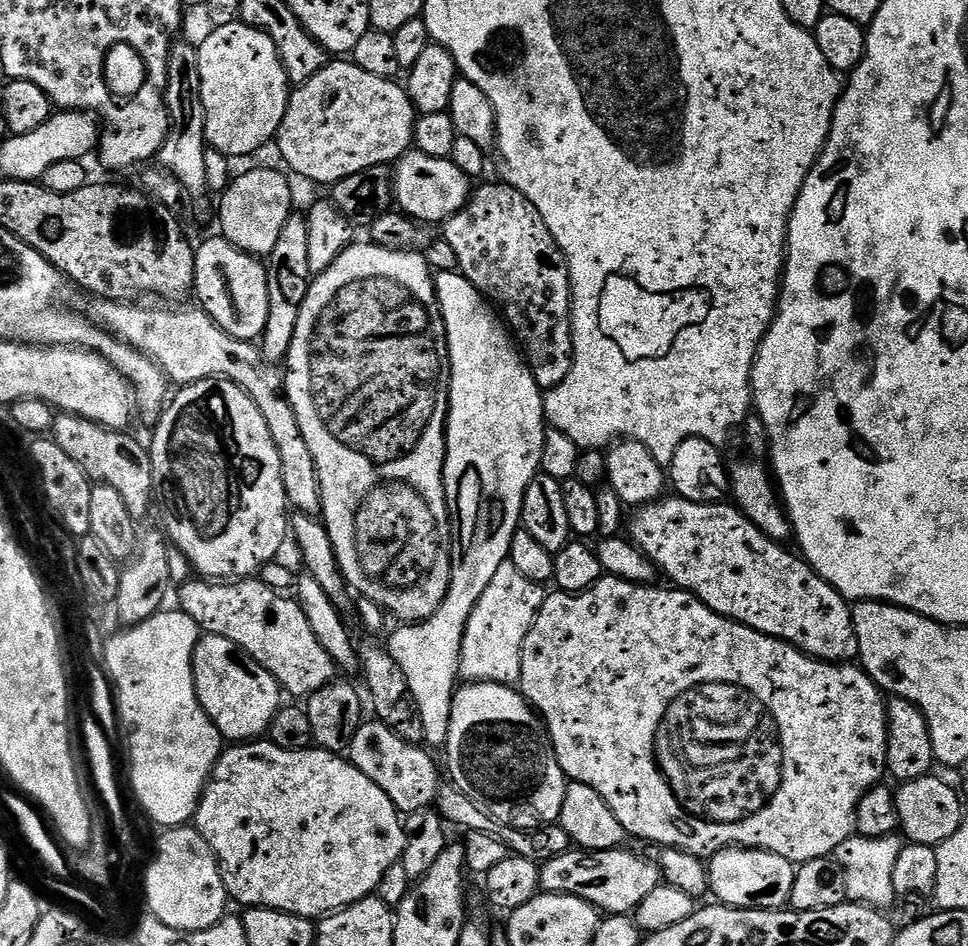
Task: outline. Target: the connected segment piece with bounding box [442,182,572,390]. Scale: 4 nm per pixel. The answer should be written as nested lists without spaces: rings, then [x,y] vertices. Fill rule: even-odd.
[[[497,182],[497,184],[484,184],[477,192],[475,189],[475,191],[469,195],[468,201],[464,204],[462,210],[458,210],[454,215],[443,221],[442,229],[443,228],[442,239],[450,246],[450,250],[454,250],[456,267],[460,275],[466,277],[468,281],[498,309],[499,315],[506,321],[511,335],[518,341],[528,369],[532,371],[532,376],[536,379],[536,385],[538,385],[541,390],[558,387],[566,378],[566,374],[570,374],[570,366],[572,365],[572,283],[568,277],[568,263],[564,260],[562,250],[554,242],[554,238],[550,234],[546,222],[540,217],[536,207],[534,207],[522,193],[518,190],[514,190],[506,183]]]

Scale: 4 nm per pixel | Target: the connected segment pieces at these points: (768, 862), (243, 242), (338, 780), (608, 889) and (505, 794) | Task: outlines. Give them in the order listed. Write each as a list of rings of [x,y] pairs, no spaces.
[[[724,848],[721,852],[715,852],[707,861],[708,886],[713,896],[719,903],[727,908],[771,908],[780,910],[788,904],[790,890],[794,890],[794,878],[797,865],[791,864],[786,858],[782,858],[773,852],[758,850],[757,848]]]
[[[252,168],[225,190],[220,200],[218,232],[238,250],[257,258],[266,258],[278,243],[286,218],[292,215],[292,188],[287,178],[276,168]]]
[[[260,738],[255,742],[236,742],[221,751],[220,761],[212,767],[212,777],[208,779],[208,785],[200,795],[194,827],[215,852],[224,879],[224,888],[235,903],[237,900],[248,908],[273,908],[279,912],[289,912],[295,916],[309,918],[323,918],[373,895],[377,891],[376,887],[383,882],[384,875],[395,864],[397,867],[401,863],[404,848],[408,845],[408,837],[404,835],[404,820],[401,813],[397,812],[394,802],[390,802],[387,794],[377,784],[370,782],[370,778],[366,778],[362,770],[355,768],[351,760],[315,746],[303,748],[301,752],[282,750],[267,738]]]
[[[621,846],[601,852],[569,850],[545,860],[540,864],[540,892],[582,898],[610,916],[635,913],[636,907],[662,882],[662,877],[660,867],[649,857],[647,860],[626,849]]]
[[[464,682],[457,687],[456,693],[454,694],[454,702],[452,703],[452,709],[450,710],[450,734],[448,735],[448,743],[446,745],[446,753],[448,752],[448,772],[452,775],[452,780],[454,783],[455,791],[461,792],[462,794],[466,794],[466,798],[470,798],[470,802],[474,802],[480,809],[483,810],[486,814],[490,814],[492,819],[503,821],[505,818],[508,818],[508,815],[511,814],[515,808],[529,808],[530,811],[533,812],[534,815],[537,816],[537,821],[540,822],[556,822],[559,821],[560,815],[562,814],[562,802],[566,802],[566,790],[569,786],[569,781],[566,779],[564,775],[564,771],[562,770],[562,766],[558,762],[558,758],[556,757],[556,752],[552,748],[552,738],[548,735],[548,729],[544,727],[541,717],[537,715],[534,711],[531,704],[528,703],[527,700],[524,699],[523,695],[513,685],[511,684],[495,684],[494,682]]]

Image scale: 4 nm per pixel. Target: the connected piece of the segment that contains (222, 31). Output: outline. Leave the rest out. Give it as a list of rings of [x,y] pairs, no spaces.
[[[233,22],[222,26],[221,28],[212,28],[209,36],[198,44],[198,74],[200,75],[200,93],[202,94],[202,110],[206,114],[206,144],[213,153],[221,152],[224,156],[252,156],[259,148],[264,148],[268,143],[277,139],[280,127],[282,126],[282,118],[286,118],[286,110],[288,109],[288,98],[290,95],[290,85],[288,83],[288,75],[284,69],[284,64],[280,61],[278,50],[274,46],[274,42],[270,42],[270,38],[262,30],[252,28],[243,22]]]

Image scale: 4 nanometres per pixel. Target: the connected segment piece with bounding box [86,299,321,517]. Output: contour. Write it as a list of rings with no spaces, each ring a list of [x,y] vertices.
[[[103,299],[92,303],[94,304],[86,309],[87,315],[125,344],[134,346],[139,352],[145,352],[150,359],[155,360],[173,385],[183,386],[196,380],[218,376],[233,380],[239,388],[246,390],[258,410],[262,410],[262,418],[266,418],[266,426],[270,426],[270,434],[278,446],[278,458],[282,462],[282,482],[286,486],[289,505],[297,513],[313,517],[321,515],[320,479],[314,454],[310,454],[310,446],[306,446],[306,438],[302,438],[298,418],[284,391],[284,372],[277,365],[269,364],[253,341],[239,340],[226,334],[226,330],[219,328],[199,306],[147,308],[140,304],[142,302],[120,303]]]

